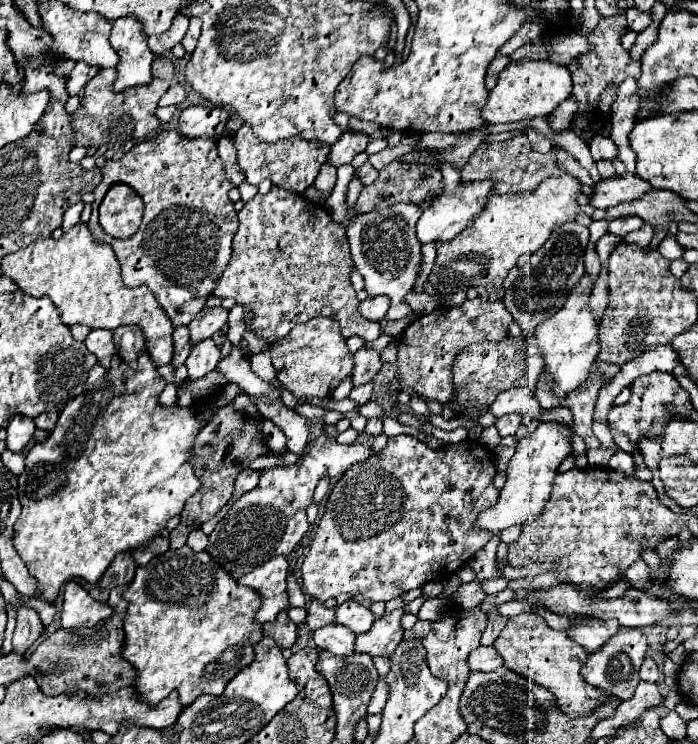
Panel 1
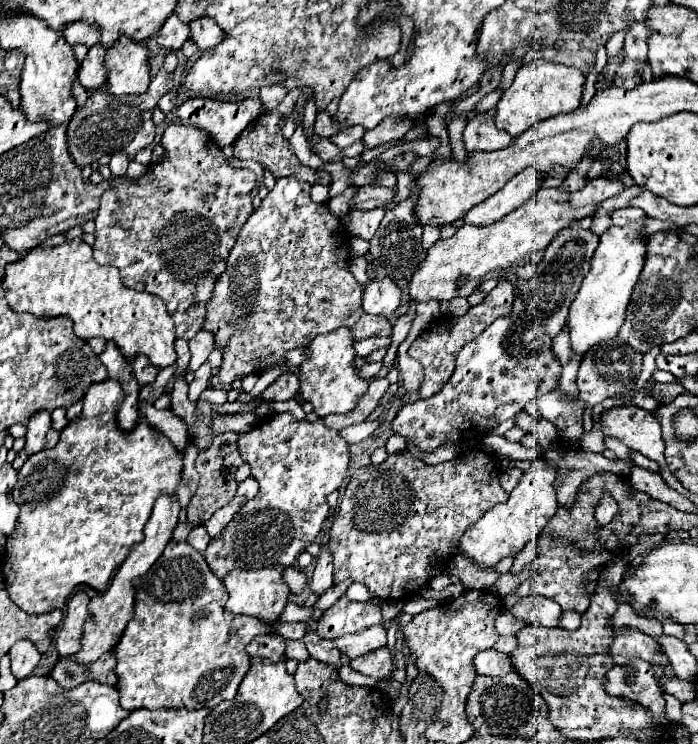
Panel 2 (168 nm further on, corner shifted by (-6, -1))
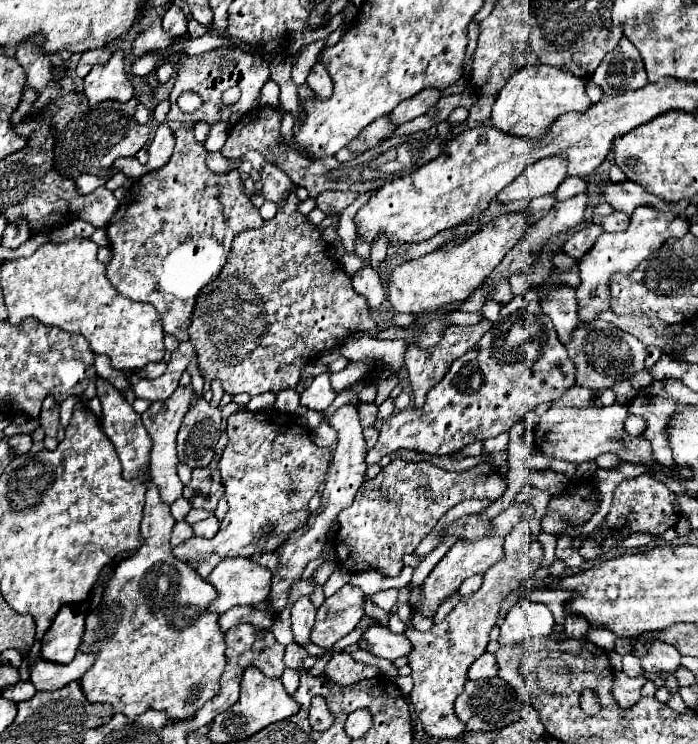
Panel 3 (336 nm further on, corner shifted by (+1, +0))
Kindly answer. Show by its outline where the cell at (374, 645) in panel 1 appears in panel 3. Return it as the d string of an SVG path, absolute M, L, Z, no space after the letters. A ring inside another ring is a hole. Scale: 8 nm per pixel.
M335 653L325 667L325 675L337 685L353 685L361 679L371 679L379 675L379 669L373 665L363 665L355 659L349 659L347 653Z

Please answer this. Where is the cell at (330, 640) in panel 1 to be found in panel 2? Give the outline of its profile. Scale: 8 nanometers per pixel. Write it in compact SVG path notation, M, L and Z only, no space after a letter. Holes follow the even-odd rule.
M384 626L364 628L364 632L354 632L354 634L334 640L334 644L340 652L348 654L348 658L356 658L356 656L368 654L376 648L384 648L386 646L386 630L384 630Z

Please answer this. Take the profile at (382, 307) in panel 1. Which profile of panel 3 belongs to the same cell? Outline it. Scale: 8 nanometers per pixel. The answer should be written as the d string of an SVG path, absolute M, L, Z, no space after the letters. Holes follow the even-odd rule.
M365 267L359 273L355 273L351 279L353 279L355 293L359 293L359 295L363 295L367 299L369 309L371 311L381 309L381 305L383 305L383 301L387 297L387 291L383 287L383 281L381 281L379 273L373 267Z

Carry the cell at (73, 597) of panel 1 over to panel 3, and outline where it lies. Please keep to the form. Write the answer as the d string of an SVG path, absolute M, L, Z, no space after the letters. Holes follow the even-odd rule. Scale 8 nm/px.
M63 605L41 639L41 657L53 663L69 663L83 639L87 613L89 611L77 611L71 605Z

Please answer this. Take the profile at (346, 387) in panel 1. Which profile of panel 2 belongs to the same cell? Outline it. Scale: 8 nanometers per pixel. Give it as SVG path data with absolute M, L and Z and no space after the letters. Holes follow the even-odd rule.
M290 412L268 416L254 430L240 432L238 450L240 450L240 458L250 466L252 478L258 480L260 490L258 496L248 500L236 514L244 518L232 520L226 526L226 530L218 538L212 538L208 548L204 550L204 558L210 570L218 578L224 578L234 568L254 570L254 568L266 568L276 564L292 566L300 556L300 552L308 544L312 544L312 540L318 536L324 520L330 514L326 496L340 488L348 470L348 444L340 438L340 434L336 430L326 428L322 418L318 418L316 422L296 420Z

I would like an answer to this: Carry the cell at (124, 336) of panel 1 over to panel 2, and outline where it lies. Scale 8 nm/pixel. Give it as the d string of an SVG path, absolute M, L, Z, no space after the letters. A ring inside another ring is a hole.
M139 355L131 361L134 376L136 380L144 386L144 384L152 384L152 380L156 380L156 372L158 368L150 366L149 360L144 355Z

